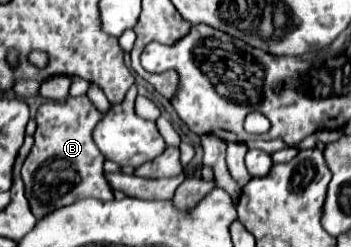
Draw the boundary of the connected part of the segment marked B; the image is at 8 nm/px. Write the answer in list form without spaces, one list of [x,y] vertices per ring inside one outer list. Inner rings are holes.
[[[87,96],[67,98],[65,102],[45,102],[37,110],[35,144],[21,168],[25,196],[35,218],[43,218],[55,208],[67,206],[79,198],[113,200],[113,190],[103,176],[103,154],[93,142],[93,128],[103,118]]]

